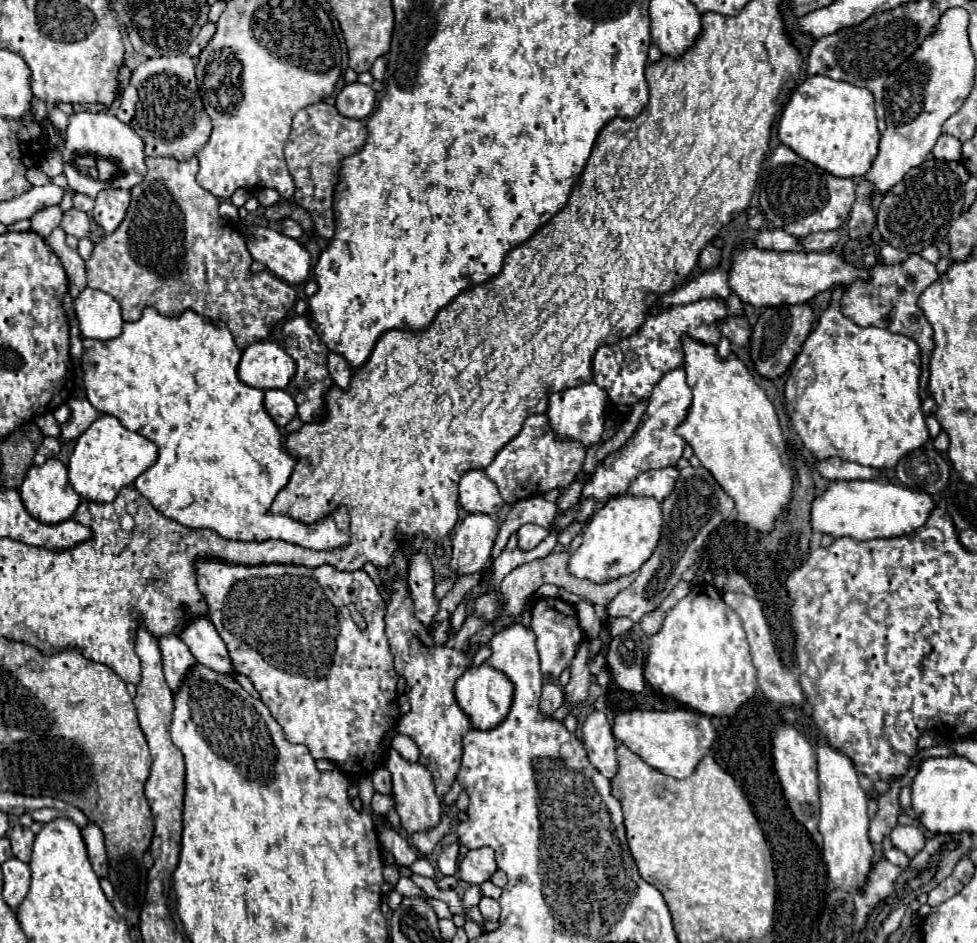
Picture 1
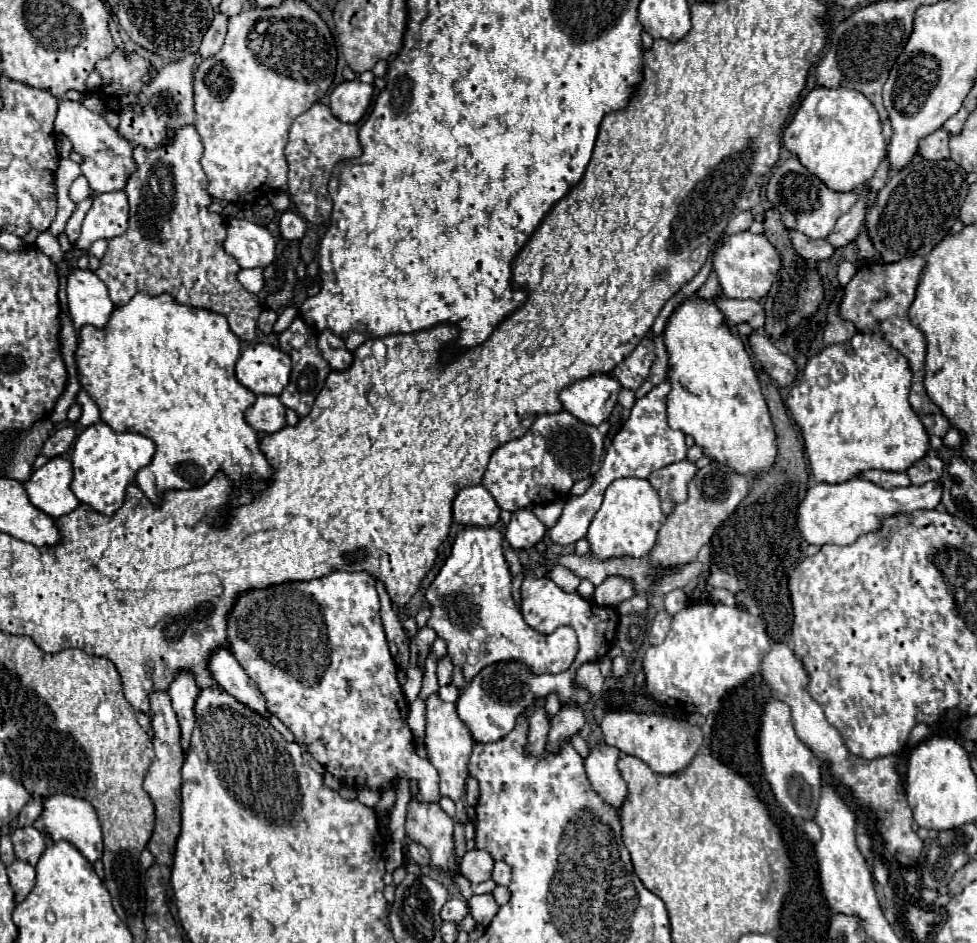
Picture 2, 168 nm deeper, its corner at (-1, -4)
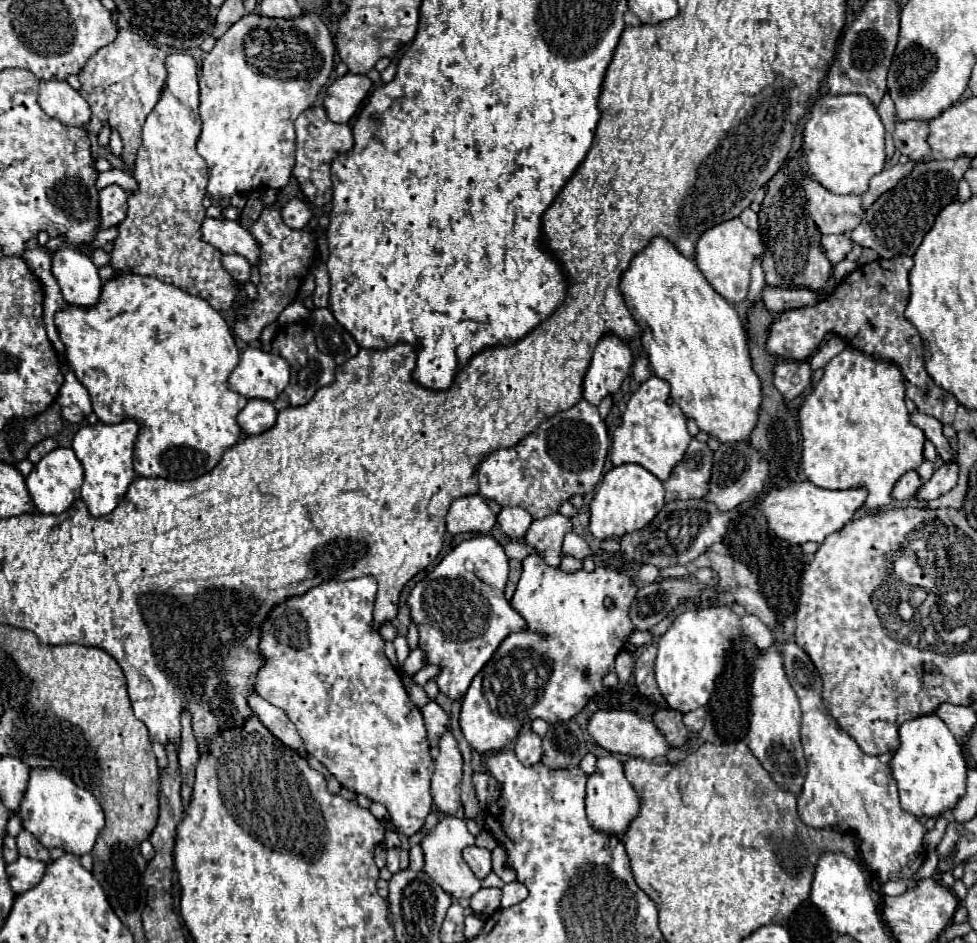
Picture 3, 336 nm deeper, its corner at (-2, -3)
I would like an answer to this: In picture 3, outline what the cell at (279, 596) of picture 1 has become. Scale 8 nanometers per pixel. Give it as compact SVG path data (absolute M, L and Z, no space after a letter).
M363 575L357 579L349 579L349 581L323 581L321 585L309 589L303 595L295 595L285 599L283 603L279 603L277 607L273 607L273 611L267 615L267 619L261 625L261 637L259 637L259 655L263 659L261 669L257 671L255 677L255 691L259 691L259 695L263 695L263 699L267 699L269 703L273 703L275 707L281 707L285 711L285 715L289 717L289 721L297 727L299 737L303 739L303 745L307 749L309 755L313 755L317 761L321 761L329 773L347 789L361 793L365 797L369 797L371 801L383 803L389 811L391 823L395 825L395 829L407 837L415 835L423 823L425 817L431 811L433 805L433 797L431 797L431 777L433 777L433 761L429 757L429 741L427 741L427 733L425 733L425 725L423 725L423 717L421 711L411 703L403 683L401 683L401 675L397 673L397 669L389 663L389 659L385 657L383 651L383 637L379 633L379 629L373 625L373 609L375 609L375 597L377 597L377 581L371 575Z

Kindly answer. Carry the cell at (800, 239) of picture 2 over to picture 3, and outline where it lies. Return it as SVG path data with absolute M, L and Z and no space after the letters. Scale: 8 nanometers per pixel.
M823 235L821 237L821 249L833 265L843 261L845 255L851 251L851 247L853 247L853 241L847 235Z

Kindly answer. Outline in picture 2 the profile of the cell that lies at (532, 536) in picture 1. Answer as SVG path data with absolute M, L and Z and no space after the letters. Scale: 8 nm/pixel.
M516 510L512 512L512 518L506 528L506 540L512 548L526 550L536 546L538 540L542 540L546 534L546 526L536 518L532 510Z

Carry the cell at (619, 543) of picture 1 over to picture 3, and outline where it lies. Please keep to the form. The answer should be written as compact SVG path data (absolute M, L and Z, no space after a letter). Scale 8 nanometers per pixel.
M635 463L613 467L611 471L605 473L605 477L603 477L601 485L597 487L597 493L591 501L589 531L599 541L619 539L627 533L641 531L663 509L663 505L665 505L663 497L665 497L663 483L655 475L651 475L647 469L643 469Z

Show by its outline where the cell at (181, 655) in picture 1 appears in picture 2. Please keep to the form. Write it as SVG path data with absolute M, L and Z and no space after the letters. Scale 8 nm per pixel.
M180 672L176 680L170 684L168 694L172 698L172 708L178 716L180 728L182 728L182 748L184 754L190 746L190 732L194 730L194 696L198 696L198 686L194 682L194 676L190 672Z

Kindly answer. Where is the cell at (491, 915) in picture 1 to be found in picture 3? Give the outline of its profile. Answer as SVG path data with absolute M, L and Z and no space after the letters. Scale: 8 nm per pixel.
M479 889L471 899L469 899L469 907L475 913L485 913L491 915L499 909L499 901L501 901L501 891L499 889Z

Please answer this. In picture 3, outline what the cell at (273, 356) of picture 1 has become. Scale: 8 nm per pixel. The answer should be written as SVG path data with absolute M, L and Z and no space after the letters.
M257 347L241 353L239 365L229 377L229 387L247 399L275 401L289 383L289 363Z

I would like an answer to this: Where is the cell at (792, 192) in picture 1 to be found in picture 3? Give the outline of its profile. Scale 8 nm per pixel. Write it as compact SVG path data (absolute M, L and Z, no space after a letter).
M807 173L803 175L803 189L809 217L823 235L847 233L861 223L865 211L861 209L859 195L835 195Z

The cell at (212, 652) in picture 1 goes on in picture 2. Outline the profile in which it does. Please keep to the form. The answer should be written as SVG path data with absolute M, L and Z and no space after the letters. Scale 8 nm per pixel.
M220 648L212 654L210 672L224 692L230 692L238 702L246 704L248 708L254 708L254 712L258 712L260 716L270 716L262 692L258 690L254 680L250 680L250 676L242 670L230 650Z

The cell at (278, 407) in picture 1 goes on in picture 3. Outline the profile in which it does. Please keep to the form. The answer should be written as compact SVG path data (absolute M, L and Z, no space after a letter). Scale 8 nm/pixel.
M249 399L247 407L237 415L241 429L247 435L259 435L275 425L277 411L271 401L265 399Z

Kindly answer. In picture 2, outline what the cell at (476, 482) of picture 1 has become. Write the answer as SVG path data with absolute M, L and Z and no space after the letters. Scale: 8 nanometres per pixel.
M484 486L462 488L452 504L454 522L464 526L494 526L500 516L492 494Z

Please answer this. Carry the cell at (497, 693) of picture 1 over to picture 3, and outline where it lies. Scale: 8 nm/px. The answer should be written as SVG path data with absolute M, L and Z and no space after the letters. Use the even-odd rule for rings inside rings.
M529 555L523 559L523 573L511 599L511 607L527 621L529 629L509 635L489 663L475 675L467 693L463 695L461 729L469 745L483 755L487 751L499 751L511 743L519 733L517 725L527 725L537 717L545 719L547 723L573 719L597 693L597 681L601 681L601 675L605 671L613 671L617 653L623 649L633 653L633 647L627 647L627 637L633 633L631 621L627 619L627 607L631 605L635 593L637 585L629 579L629 575L611 567L597 567L593 573L581 569L569 575L559 567L547 567L543 557ZM605 597L613 599L611 609L603 605Z

